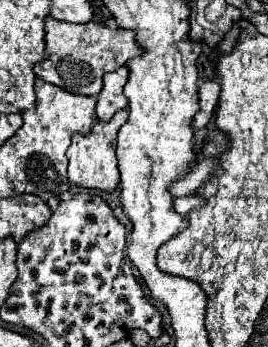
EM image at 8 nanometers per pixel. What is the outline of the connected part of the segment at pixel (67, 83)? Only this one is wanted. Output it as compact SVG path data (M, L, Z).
M51 16L45 18L45 52L47 58L35 66L35 74L45 82L51 82L59 88L65 88L73 94L97 96L103 88L103 74L121 68L127 60L141 54L141 48L135 44L131 30L111 30L99 22L71 24L61 22Z

